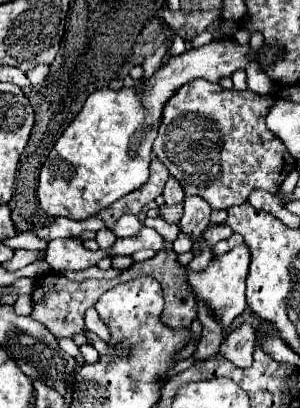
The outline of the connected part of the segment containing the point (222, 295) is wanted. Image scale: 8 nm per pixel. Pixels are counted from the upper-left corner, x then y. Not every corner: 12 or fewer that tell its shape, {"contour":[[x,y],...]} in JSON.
{"contour":[[246,244],[214,256],[204,272],[186,266],[194,294],[222,328],[246,308]]}

